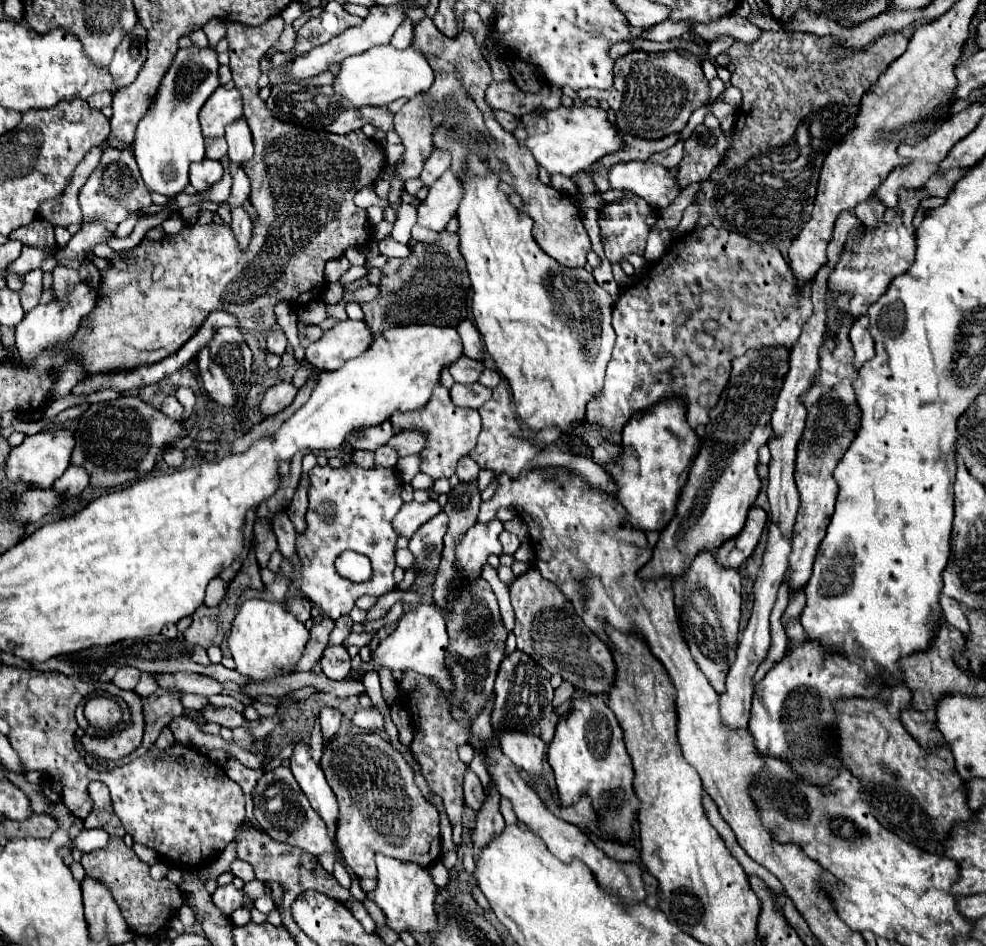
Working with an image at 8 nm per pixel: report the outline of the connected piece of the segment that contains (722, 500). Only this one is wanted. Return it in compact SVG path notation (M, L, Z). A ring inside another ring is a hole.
M763 347L731 361L729 383L719 403L711 409L711 421L705 425L699 453L681 489L677 515L661 531L651 561L639 571L641 577L679 577L701 549L717 551L743 529L747 511L761 489L757 475L759 447L771 439L771 413L787 375L789 351L789 347Z

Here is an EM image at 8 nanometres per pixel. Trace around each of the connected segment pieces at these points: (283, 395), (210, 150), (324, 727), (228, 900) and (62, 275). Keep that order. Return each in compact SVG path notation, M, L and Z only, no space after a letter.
M277 383L265 393L265 399L261 403L261 411L265 415L275 415L281 409L285 409L287 405L291 405L295 395L297 395L297 389L293 383Z
M225 137L205 139L205 157L207 159L223 159L225 155L227 155L227 141L225 141Z
M325 707L321 709L319 713L319 721L321 721L321 735L323 735L323 743L329 743L337 731L339 731L339 725L341 725L341 713L331 709L331 707Z
M229 883L229 885L223 885L223 887L217 887L217 889L215 889L215 893L213 893L213 903L229 915L229 913L233 913L237 907L243 905L243 893L241 893L239 889L235 889L233 883Z
M55 267L53 269L53 287L55 287L55 299L67 297L67 287L77 285L79 275L75 269L69 267Z

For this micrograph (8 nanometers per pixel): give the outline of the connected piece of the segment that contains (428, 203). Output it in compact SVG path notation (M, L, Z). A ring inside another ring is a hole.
M447 169L429 187L427 199L419 205L417 223L433 231L443 231L449 219L455 215L461 199L463 199L463 183L459 183L459 175L455 175L455 171Z

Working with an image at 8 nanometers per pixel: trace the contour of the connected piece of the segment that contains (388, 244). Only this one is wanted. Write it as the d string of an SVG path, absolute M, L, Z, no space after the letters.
M388 236L385 239L381 240L378 247L380 254L386 255L391 258L405 258L408 257L411 253L410 247L395 241L391 236Z

